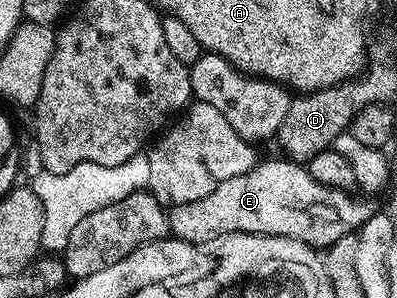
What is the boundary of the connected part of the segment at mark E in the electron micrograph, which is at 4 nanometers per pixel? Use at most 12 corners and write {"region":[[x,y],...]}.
{"region":[[258,161],[168,211],[172,237],[328,248],[379,213],[302,163]]}

